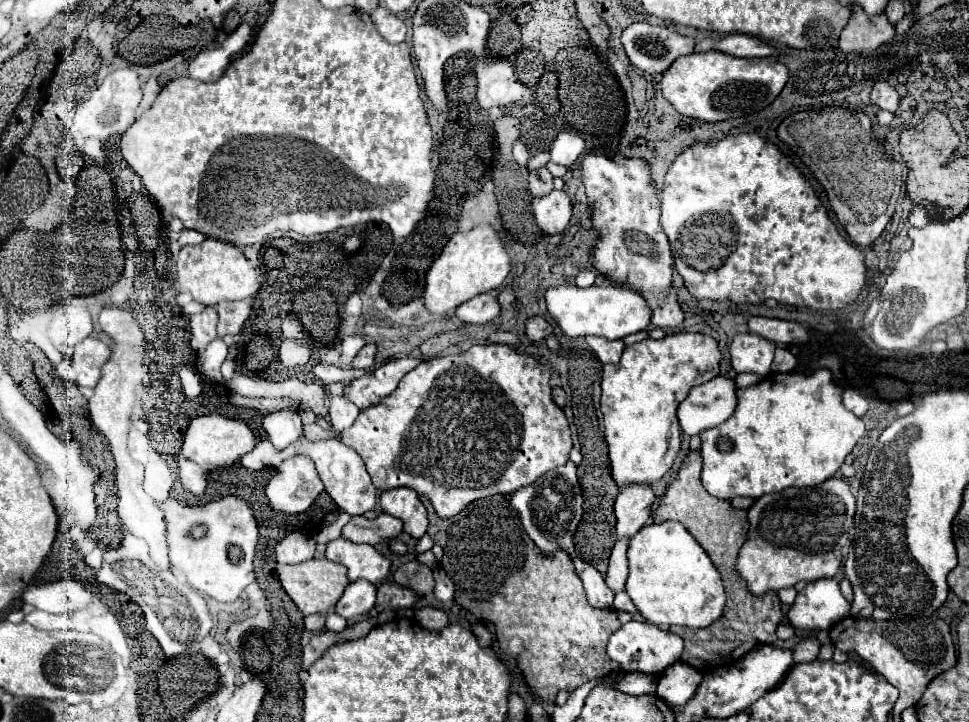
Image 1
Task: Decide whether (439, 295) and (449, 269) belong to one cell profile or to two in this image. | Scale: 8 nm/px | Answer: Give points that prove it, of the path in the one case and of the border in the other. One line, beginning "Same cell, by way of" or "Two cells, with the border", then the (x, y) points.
Same cell, by way of (435, 283)

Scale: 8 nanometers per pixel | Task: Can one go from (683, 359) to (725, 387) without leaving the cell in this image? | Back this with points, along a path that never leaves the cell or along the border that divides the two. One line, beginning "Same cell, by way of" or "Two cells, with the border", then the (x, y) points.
Two cells, with the border (683, 433), (677, 416), (680, 403), (686, 399), (688, 393), (696, 385), (703, 385), (706, 381), (710, 381), (710, 379), (720, 374)

